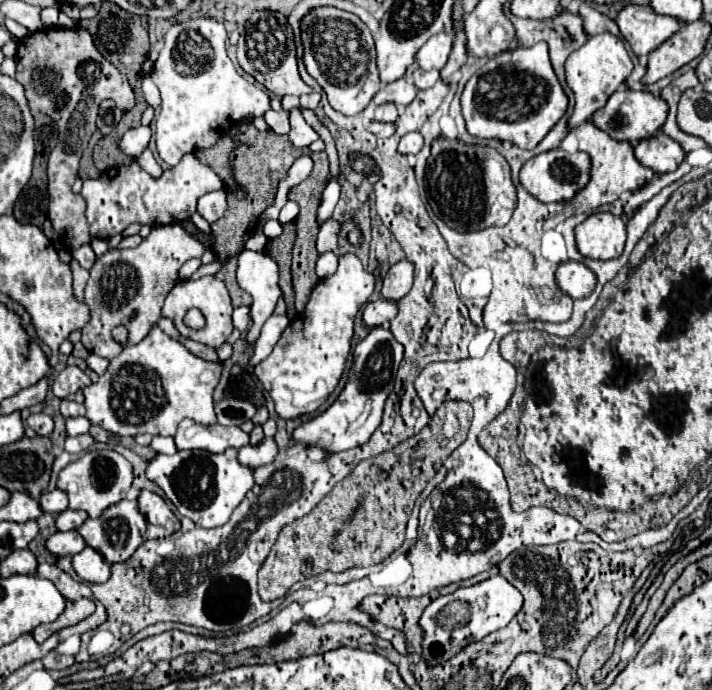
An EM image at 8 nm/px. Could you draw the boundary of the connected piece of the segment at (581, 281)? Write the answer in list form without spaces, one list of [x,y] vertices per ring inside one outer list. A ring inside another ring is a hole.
[[[573,260],[557,268],[555,280],[559,290],[571,298],[587,298],[589,294],[593,294],[597,284],[595,274],[585,264],[573,262]]]

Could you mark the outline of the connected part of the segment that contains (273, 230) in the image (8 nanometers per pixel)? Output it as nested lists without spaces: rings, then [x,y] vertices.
[[[267,220],[265,224],[263,224],[263,234],[271,240],[271,238],[277,238],[277,236],[281,236],[283,234],[283,226],[277,222],[277,220]]]

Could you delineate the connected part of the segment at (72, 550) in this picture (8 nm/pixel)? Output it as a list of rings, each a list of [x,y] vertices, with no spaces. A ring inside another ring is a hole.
[[[77,530],[71,532],[57,532],[47,540],[47,550],[55,556],[73,556],[79,554],[85,548],[85,540],[81,538],[81,534]]]

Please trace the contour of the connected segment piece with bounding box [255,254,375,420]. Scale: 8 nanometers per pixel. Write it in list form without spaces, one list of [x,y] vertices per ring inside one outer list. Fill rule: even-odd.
[[[341,254],[339,268],[333,276],[319,280],[313,288],[305,312],[293,320],[281,334],[273,354],[255,366],[255,376],[275,402],[283,420],[315,412],[335,390],[341,380],[345,360],[351,352],[353,320],[375,290],[375,276],[367,272],[355,254]]]

